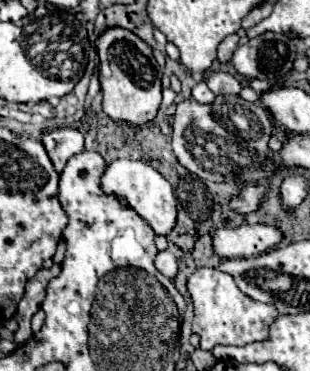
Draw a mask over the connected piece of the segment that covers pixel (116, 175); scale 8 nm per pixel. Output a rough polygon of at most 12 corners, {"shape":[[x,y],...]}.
{"shape":[[114,160],[102,190],[126,198],[158,236],[178,216],[170,182],[148,162]]}

